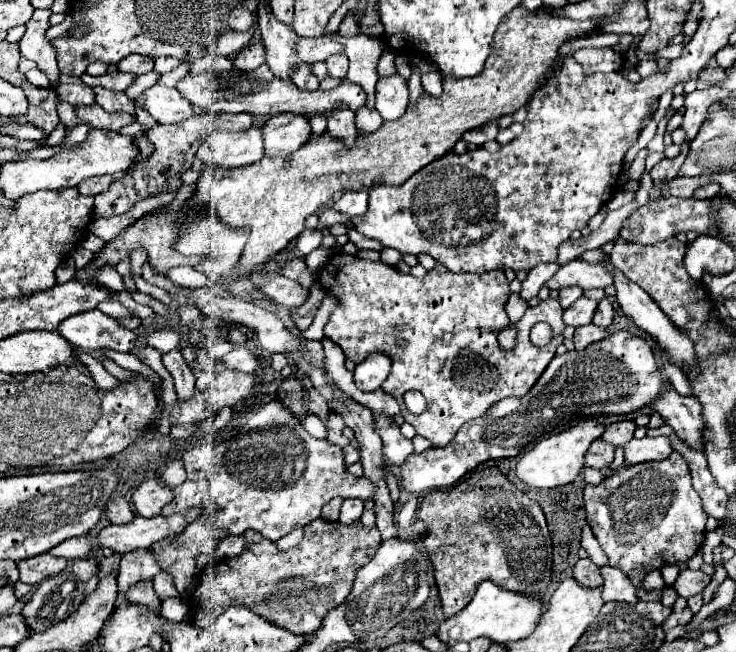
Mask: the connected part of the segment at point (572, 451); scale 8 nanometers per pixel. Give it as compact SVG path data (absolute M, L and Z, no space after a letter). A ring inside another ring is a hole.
M585 420L569 430L543 438L531 450L527 450L517 462L517 470L515 470L517 482L529 488L557 488L573 482L583 468L583 456L589 444L597 440L603 434L603 430L605 430L605 424L601 424L599 420Z

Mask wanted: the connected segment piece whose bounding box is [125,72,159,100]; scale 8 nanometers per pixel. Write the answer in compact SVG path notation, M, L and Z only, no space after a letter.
M149 72L149 74L141 74L141 76L137 76L135 84L133 84L129 90L125 90L125 94L127 94L131 100L135 100L137 94L143 94L149 86L153 86L153 84L157 82L157 78L159 78L157 72Z

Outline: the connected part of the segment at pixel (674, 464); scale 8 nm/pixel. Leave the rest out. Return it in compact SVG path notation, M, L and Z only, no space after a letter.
M673 452L669 458L659 462L643 462L637 466L621 466L613 476L601 480L601 484L585 484L585 512L587 522L599 540L603 552L609 558L611 566L621 568L625 574L631 572L639 564L649 564L661 568L665 564L675 564L681 560L689 560L699 552L703 544L703 530L707 524L707 514L701 506L699 494L691 486L691 470L687 460Z

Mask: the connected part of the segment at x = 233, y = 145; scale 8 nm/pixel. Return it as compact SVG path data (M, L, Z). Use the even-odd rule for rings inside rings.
M255 124L243 132L213 132L199 148L197 158L211 166L245 168L263 158L261 126Z

